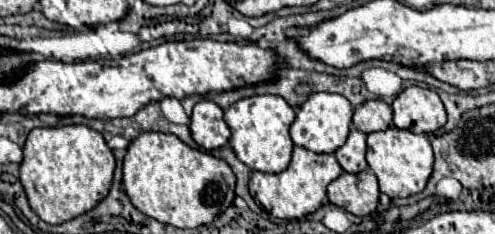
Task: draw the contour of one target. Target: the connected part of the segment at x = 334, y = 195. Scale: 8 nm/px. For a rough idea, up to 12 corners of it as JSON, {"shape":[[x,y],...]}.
{"shape":[[372,170],[342,172],[328,184],[328,200],[354,216],[378,206]]}

